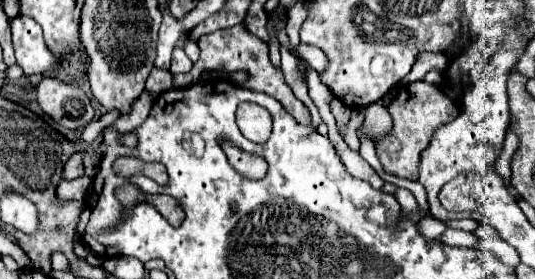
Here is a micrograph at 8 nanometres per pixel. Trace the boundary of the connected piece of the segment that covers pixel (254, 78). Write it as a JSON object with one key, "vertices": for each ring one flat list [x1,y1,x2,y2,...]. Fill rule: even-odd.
{"vertices":[[239,23,239,25,231,27,231,29,219,29,219,31,211,33,211,35,207,35,207,37,201,37,199,39,199,49,201,49,201,57,193,65,193,69,189,73,185,73,185,75,173,75,173,83,175,85,187,87,187,85,197,83,199,81,199,73,203,73,205,69,209,69,209,71,225,71,225,73,247,71,251,75,249,75,249,81,243,87,249,87,249,89,255,89,255,91,263,91,263,93,275,97,299,123,303,123,303,125,311,123,309,109,303,105,303,101,299,101,295,97,295,93,291,91,291,87,285,81,285,75,283,75,281,67,275,67,271,63,269,45,263,39,259,39,257,35,249,33,245,23]]}

